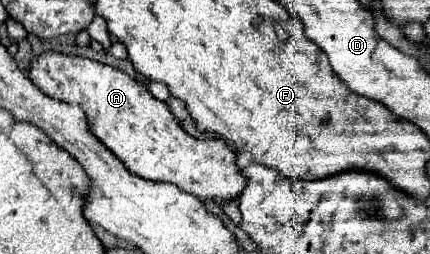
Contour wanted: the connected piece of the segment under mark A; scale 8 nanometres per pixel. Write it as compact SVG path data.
M44 52L38 62L30 64L28 78L46 96L80 104L92 132L102 138L104 146L108 146L136 176L154 182L170 182L196 198L210 198L222 204L232 202L242 194L246 176L236 166L236 150L220 138L216 138L216 142L200 142L188 136L166 102L156 100L146 86L122 70L80 56Z

